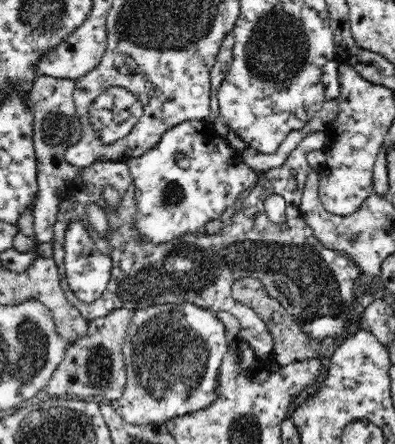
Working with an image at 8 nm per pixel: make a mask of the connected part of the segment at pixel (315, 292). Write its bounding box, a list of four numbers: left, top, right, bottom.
[51,132,362,363]

